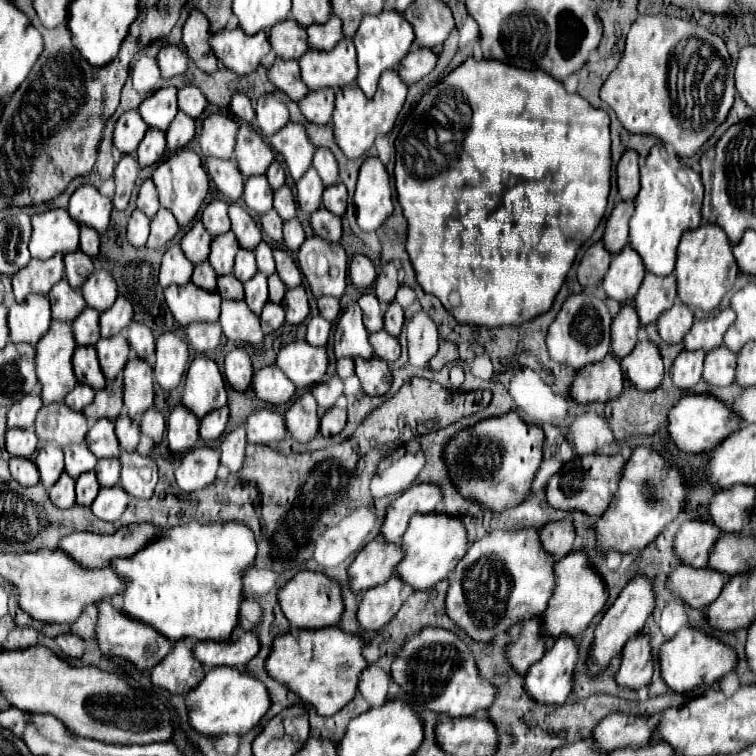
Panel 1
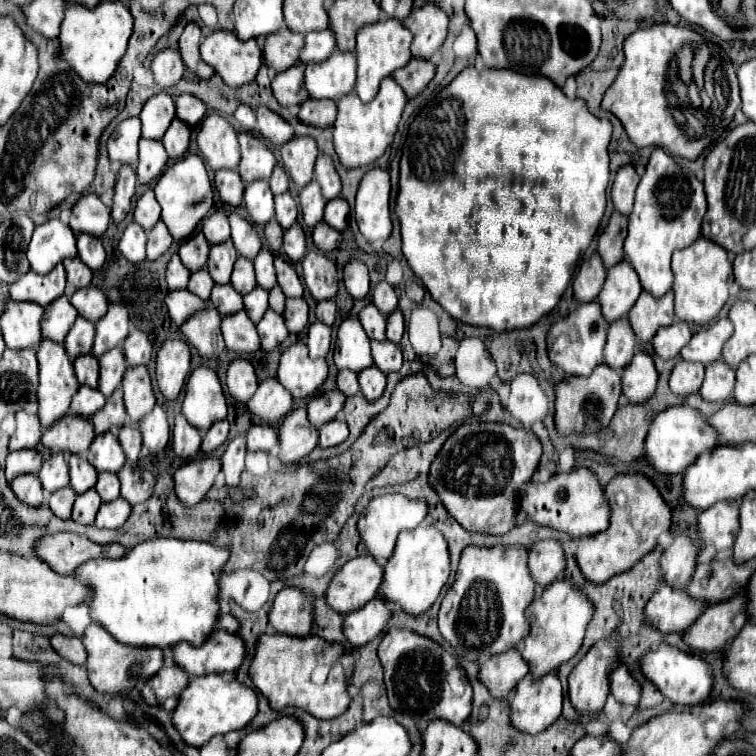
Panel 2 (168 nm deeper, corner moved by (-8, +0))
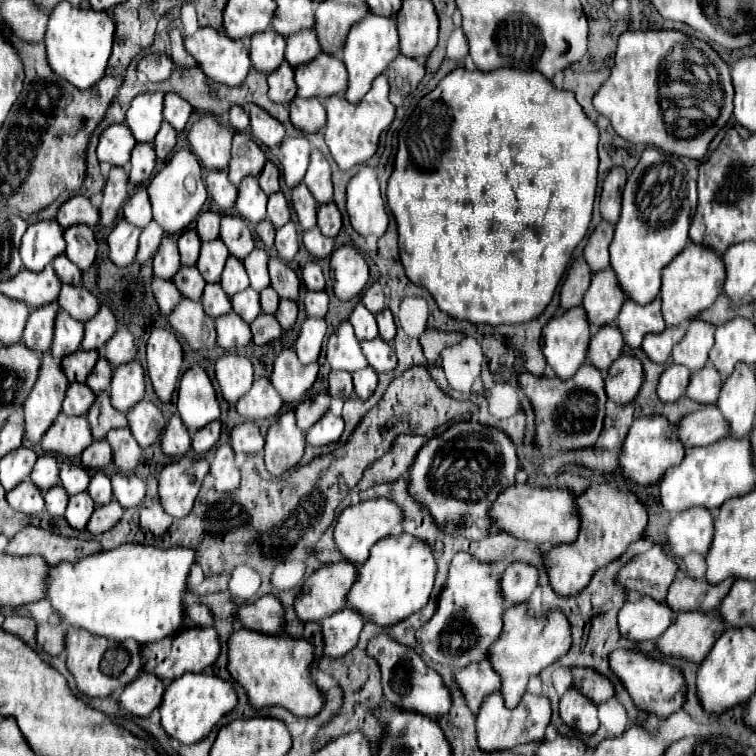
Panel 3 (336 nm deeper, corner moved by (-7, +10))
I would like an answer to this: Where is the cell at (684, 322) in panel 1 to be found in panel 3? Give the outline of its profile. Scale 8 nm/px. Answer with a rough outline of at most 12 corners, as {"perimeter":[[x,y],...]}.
{"perimeter":[[682,327],[648,333],[642,349],[656,363],[670,359],[672,347],[684,337]]}

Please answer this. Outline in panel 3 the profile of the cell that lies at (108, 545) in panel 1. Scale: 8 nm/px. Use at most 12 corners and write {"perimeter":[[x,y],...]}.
{"perimeter":[[34,525],[16,533],[8,555],[42,555],[52,567],[100,551],[98,541]]}

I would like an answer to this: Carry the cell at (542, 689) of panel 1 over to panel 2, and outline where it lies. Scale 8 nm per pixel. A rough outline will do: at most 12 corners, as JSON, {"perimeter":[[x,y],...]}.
{"perimeter":[[555,673],[525,675],[507,701],[509,723],[537,735],[561,715]]}

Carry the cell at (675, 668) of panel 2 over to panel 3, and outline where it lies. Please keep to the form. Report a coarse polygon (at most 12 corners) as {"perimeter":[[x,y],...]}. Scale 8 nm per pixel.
{"perimeter":[[616,649],[610,667],[640,709],[668,717],[686,701],[682,671]]}

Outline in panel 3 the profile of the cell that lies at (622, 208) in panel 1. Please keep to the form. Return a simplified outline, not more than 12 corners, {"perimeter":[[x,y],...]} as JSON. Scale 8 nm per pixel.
{"perimeter":[[602,221],[588,239],[584,257],[592,273],[610,267],[614,225]]}

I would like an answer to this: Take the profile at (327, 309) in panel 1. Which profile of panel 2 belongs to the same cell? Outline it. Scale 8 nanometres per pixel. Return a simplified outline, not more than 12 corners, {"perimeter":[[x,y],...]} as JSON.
{"perimeter":[[333,299],[319,301],[317,321],[333,325],[337,307]]}

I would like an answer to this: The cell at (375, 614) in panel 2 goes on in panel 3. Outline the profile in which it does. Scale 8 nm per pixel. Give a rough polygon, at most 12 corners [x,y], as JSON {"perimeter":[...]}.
{"perimeter":[[352,607],[320,621],[324,655],[358,645],[364,617]]}

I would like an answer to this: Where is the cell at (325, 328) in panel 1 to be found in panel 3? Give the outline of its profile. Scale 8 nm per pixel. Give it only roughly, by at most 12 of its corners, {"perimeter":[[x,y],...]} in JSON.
{"perimeter":[[308,317],[294,347],[304,365],[318,359],[326,321]]}

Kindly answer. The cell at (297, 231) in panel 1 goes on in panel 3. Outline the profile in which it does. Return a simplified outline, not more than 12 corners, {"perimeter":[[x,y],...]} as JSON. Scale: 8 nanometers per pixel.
{"perimeter":[[296,223],[276,229],[276,251],[282,261],[298,253]]}

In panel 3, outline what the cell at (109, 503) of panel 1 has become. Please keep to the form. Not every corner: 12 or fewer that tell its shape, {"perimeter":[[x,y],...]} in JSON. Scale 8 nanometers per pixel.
{"perimeter":[[118,501],[96,507],[88,531],[112,529],[124,513]]}

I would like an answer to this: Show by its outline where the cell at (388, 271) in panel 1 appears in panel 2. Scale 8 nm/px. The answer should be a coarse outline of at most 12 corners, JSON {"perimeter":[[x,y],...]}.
{"perimeter":[[381,281],[371,303],[389,315],[397,309],[395,287]]}

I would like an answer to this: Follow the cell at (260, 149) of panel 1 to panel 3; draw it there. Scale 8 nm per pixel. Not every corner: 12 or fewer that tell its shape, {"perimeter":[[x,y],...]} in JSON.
{"perimeter":[[234,133],[230,179],[260,175],[266,153],[246,133]]}

